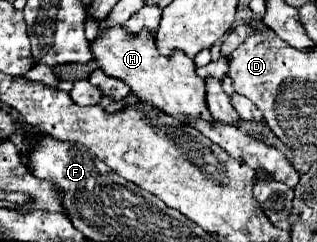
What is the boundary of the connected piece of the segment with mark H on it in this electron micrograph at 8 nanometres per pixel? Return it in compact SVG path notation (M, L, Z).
M122 25L100 29L98 37L92 41L90 51L98 69L110 77L126 81L126 85L146 103L158 107L160 111L174 115L178 121L188 123L190 117L200 117L210 121L210 111L206 109L206 89L204 79L196 75L196 65L182 51L172 51L170 55L160 55L152 35L144 29L138 35L128 33Z

